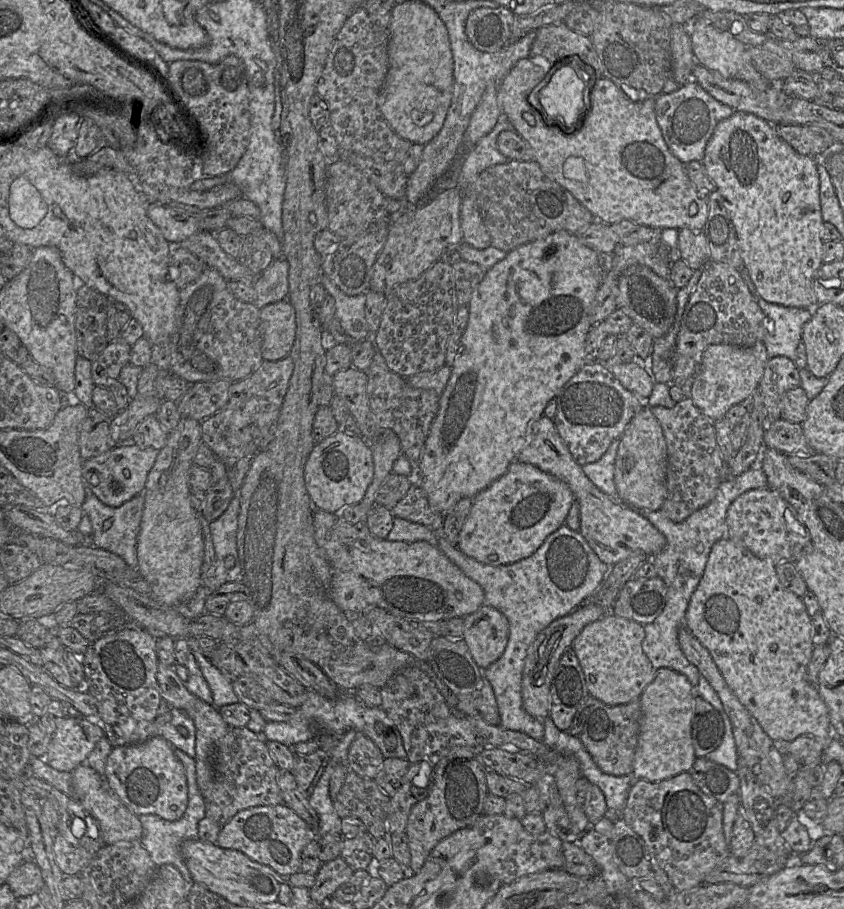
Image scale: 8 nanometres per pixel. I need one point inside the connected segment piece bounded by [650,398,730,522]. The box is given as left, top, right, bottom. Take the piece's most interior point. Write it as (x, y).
(695, 468)

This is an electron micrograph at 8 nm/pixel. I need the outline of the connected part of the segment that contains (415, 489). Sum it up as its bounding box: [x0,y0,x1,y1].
[391,485,443,532]

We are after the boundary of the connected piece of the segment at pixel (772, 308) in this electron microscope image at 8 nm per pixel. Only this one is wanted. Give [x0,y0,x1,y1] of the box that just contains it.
[739,266,813,362]

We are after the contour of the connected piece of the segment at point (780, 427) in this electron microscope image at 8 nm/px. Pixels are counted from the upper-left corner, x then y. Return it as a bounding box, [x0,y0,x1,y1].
[763,418,812,454]

